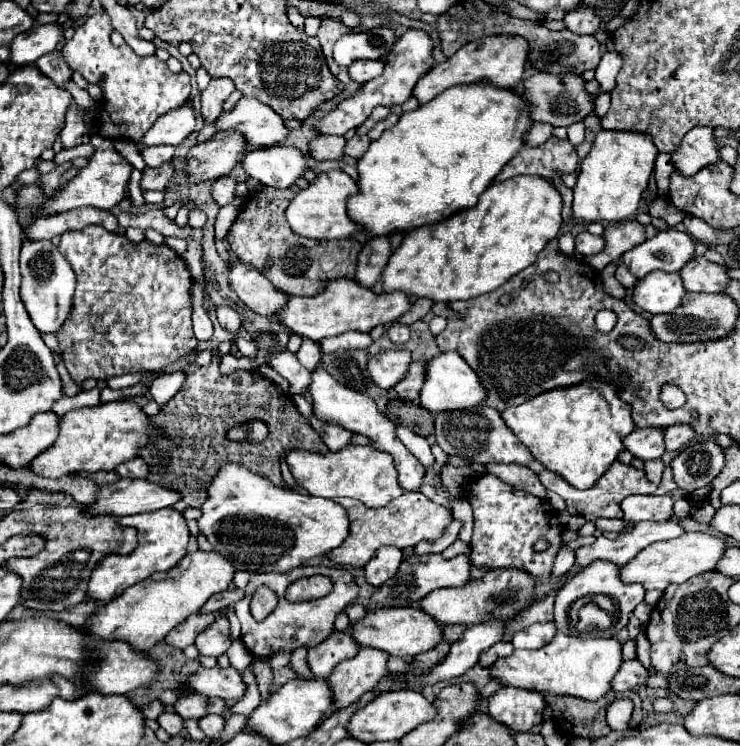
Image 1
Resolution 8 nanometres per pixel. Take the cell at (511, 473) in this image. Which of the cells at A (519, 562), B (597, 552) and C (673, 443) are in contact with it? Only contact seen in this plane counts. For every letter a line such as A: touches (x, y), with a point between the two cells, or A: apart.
A: touches (501, 479)
B: apart
C: apart

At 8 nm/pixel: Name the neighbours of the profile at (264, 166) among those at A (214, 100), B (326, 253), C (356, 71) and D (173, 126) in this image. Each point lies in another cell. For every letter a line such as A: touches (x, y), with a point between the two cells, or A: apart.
A: apart
B: touches (275, 187)
C: apart
D: apart

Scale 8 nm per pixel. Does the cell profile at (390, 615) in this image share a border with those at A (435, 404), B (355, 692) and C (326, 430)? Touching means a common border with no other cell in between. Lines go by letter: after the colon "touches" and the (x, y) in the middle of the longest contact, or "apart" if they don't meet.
A: apart
B: touches (376, 649)
C: apart

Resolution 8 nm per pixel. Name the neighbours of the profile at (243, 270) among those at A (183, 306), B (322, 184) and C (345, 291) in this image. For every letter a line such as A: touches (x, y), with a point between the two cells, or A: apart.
A: apart
B: apart
C: touches (282, 308)

